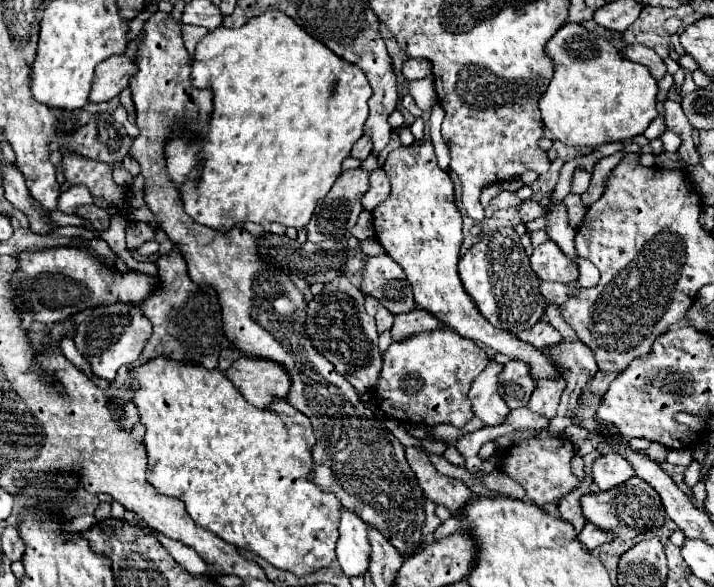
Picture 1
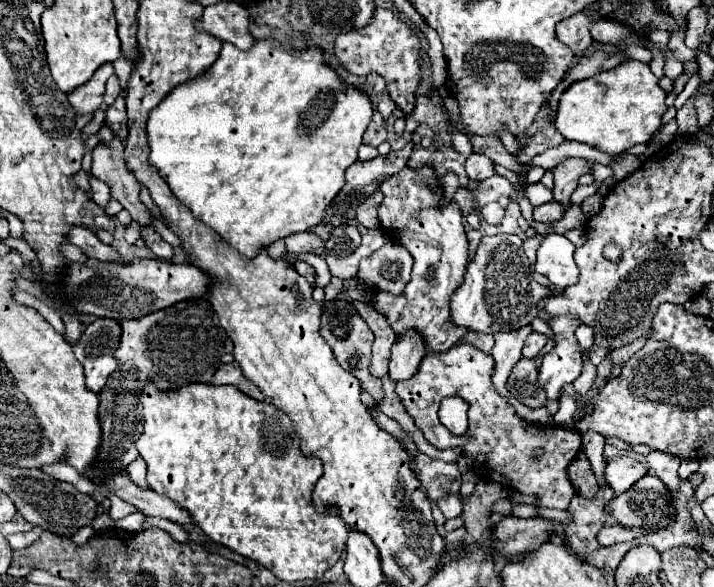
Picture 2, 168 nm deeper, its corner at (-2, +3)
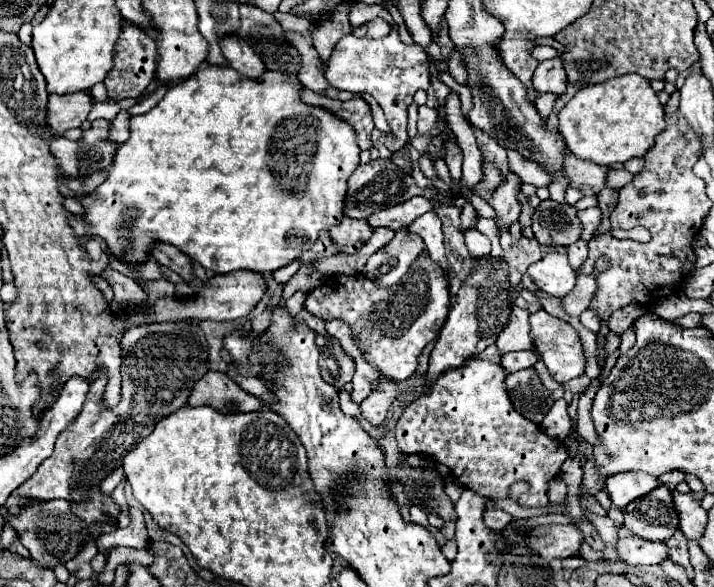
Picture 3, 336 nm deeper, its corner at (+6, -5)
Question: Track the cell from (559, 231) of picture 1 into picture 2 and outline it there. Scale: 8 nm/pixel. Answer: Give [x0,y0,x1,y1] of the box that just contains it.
[551,159,591,209]

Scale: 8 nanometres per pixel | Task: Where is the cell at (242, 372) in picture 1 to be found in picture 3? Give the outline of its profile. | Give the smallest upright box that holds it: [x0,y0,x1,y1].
[189,371,263,413]

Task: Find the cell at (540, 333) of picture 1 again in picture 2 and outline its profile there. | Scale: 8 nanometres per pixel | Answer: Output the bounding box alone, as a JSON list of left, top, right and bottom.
[523,333,547,359]

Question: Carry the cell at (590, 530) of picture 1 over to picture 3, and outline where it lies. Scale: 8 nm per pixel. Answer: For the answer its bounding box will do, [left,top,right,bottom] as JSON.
[617,537,667,565]

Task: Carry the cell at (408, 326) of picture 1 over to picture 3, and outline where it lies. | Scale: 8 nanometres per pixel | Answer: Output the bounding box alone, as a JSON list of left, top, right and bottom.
[361,377,399,425]

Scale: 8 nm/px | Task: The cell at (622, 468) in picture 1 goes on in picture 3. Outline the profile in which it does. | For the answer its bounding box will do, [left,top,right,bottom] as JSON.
[605,471,659,509]

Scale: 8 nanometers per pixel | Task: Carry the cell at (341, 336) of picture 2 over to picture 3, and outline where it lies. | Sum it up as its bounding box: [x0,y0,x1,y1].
[321,335,355,389]

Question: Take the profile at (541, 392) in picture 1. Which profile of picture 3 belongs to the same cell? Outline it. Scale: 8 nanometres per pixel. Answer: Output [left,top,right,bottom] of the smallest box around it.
[529,309,585,383]

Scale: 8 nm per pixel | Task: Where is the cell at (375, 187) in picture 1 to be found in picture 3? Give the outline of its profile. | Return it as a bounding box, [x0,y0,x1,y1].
[329,217,373,253]

